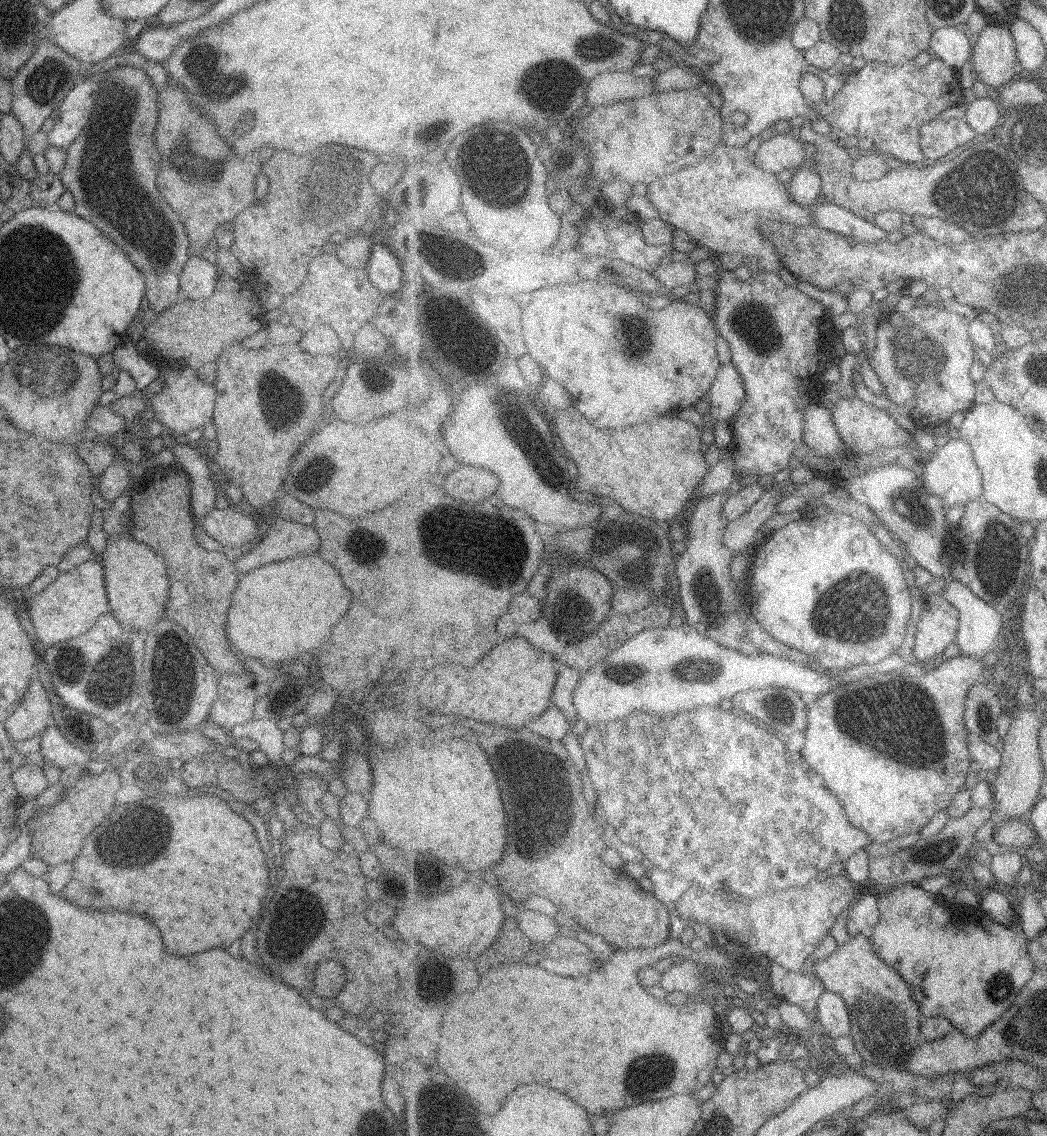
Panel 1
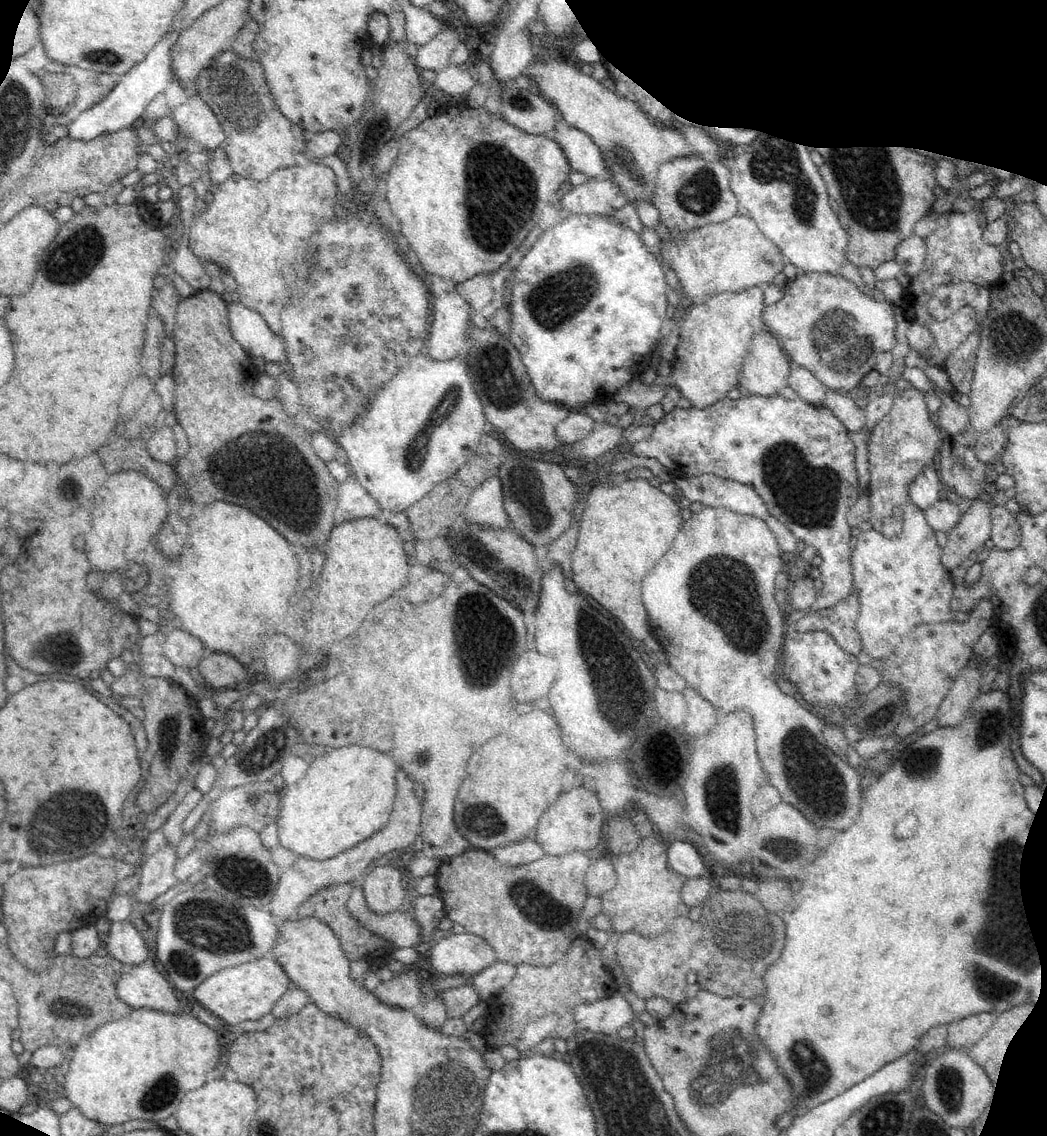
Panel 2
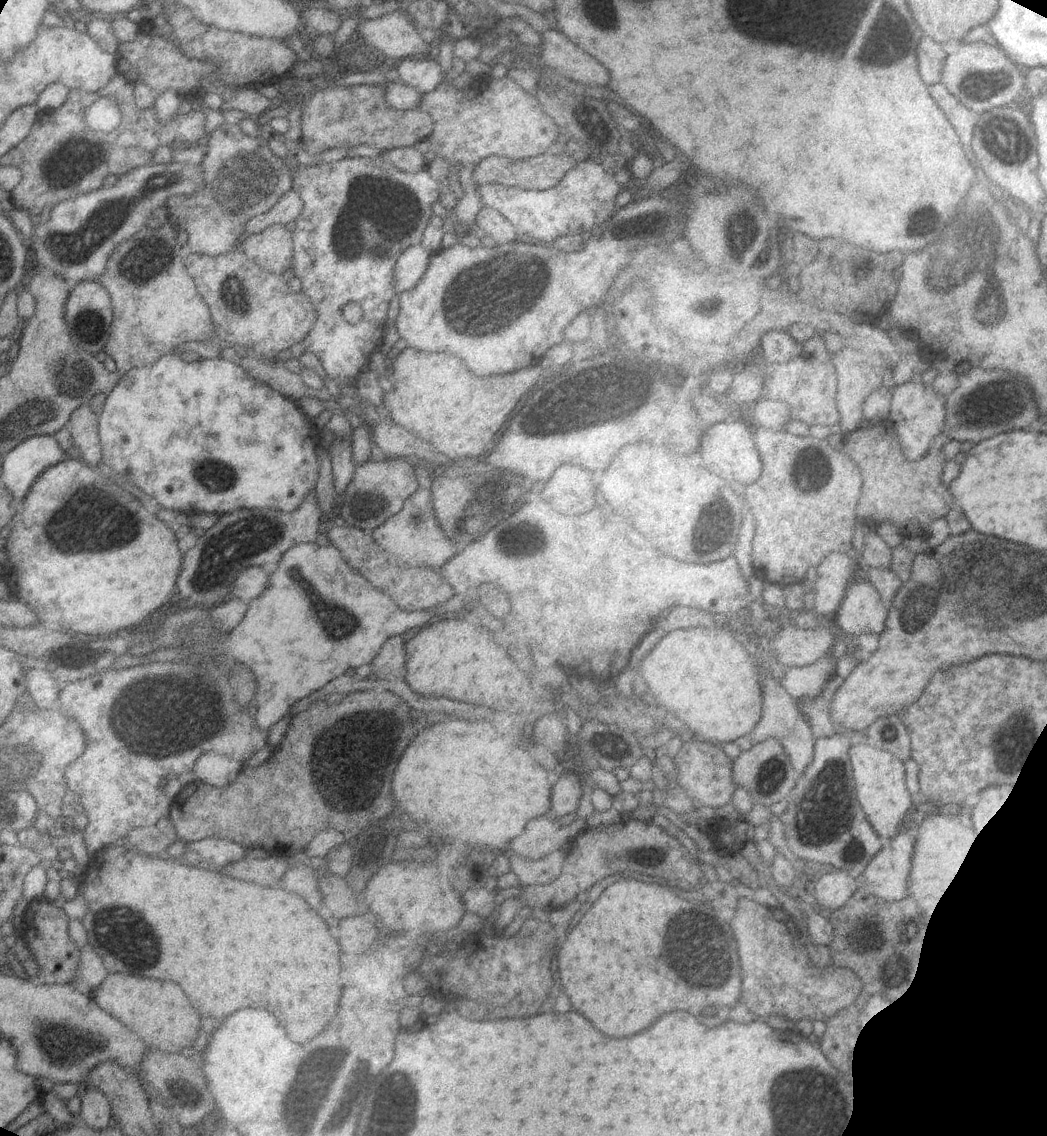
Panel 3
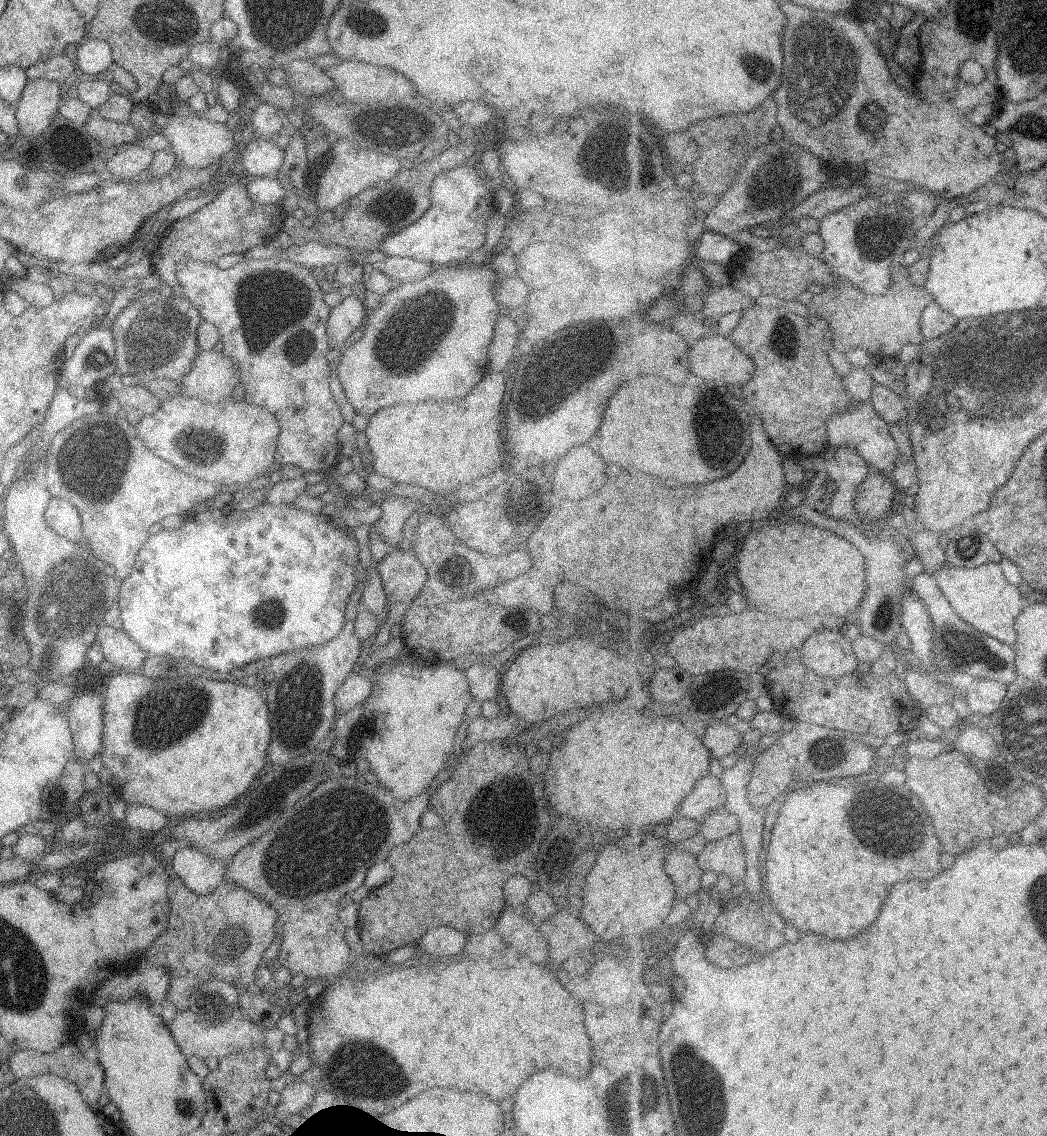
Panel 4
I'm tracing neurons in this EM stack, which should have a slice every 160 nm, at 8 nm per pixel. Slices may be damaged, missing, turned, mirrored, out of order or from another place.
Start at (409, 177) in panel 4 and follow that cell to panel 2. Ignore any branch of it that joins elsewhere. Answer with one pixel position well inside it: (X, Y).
(840, 620)

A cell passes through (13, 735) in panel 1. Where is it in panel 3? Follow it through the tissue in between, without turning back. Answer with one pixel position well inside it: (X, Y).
(887, 878)

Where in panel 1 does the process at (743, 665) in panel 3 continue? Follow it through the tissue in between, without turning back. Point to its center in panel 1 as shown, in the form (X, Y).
(275, 613)

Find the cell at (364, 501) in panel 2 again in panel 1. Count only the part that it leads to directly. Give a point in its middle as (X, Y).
(553, 725)

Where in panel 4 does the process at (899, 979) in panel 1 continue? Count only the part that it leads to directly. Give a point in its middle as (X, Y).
(219, 937)

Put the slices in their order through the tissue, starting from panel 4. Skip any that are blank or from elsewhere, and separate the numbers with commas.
4, 3, 2, 1

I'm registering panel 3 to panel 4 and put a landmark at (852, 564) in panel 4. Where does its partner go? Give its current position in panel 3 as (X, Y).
(777, 694)

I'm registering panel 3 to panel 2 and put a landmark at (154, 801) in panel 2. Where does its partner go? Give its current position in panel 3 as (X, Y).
(684, 873)

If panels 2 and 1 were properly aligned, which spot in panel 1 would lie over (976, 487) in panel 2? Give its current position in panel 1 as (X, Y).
(836, 160)

